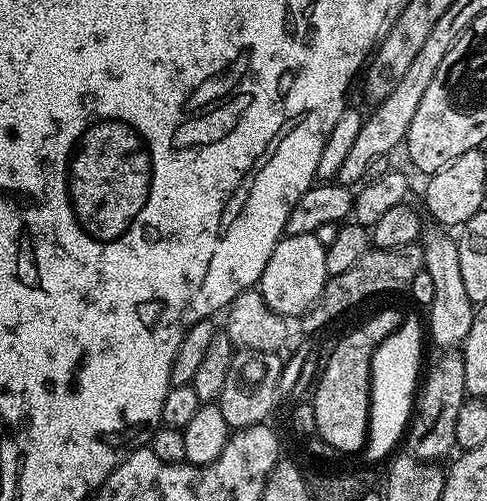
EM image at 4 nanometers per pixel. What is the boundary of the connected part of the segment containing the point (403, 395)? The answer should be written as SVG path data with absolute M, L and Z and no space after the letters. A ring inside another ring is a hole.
M405 316L399 328L386 337L372 358L371 393L369 395L368 440L362 452L363 458L378 461L384 458L403 440L415 406L415 396L420 381L424 325L414 317Z

